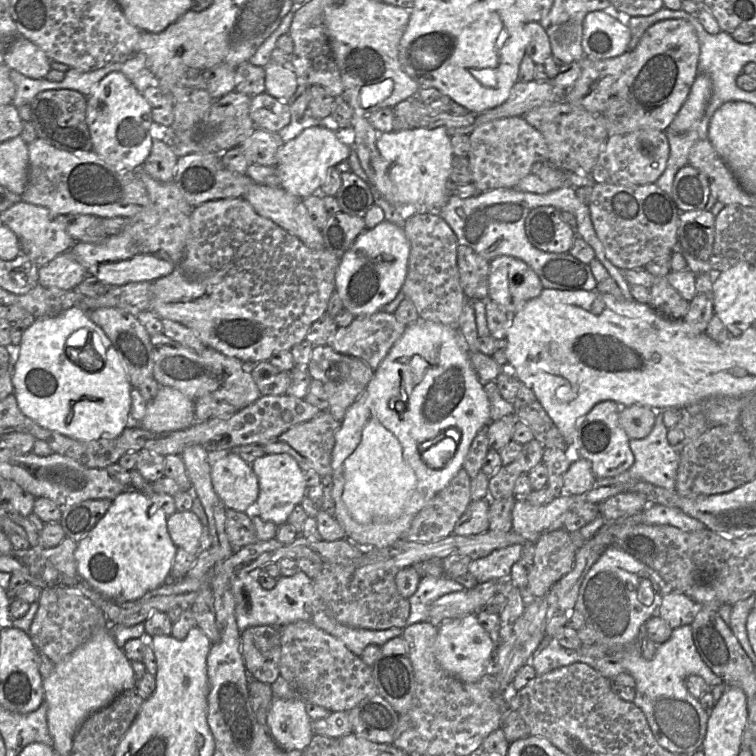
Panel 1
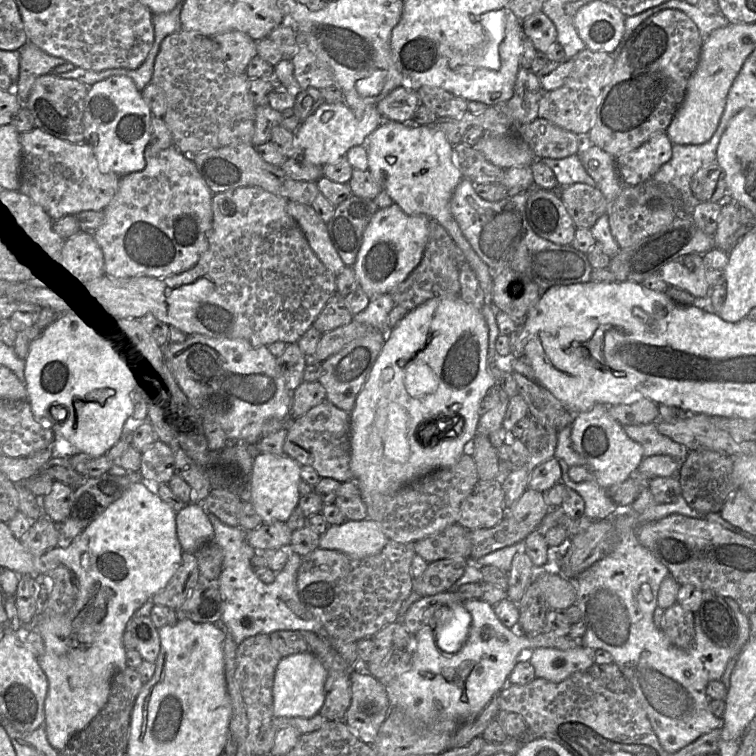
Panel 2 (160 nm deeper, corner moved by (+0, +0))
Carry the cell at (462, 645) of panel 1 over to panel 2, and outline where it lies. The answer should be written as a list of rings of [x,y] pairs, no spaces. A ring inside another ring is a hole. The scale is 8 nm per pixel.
[[[480,599],[464,602],[464,608],[470,613],[472,621],[468,636],[457,652],[445,652],[439,648],[435,629],[423,626],[415,636],[415,654],[411,668],[397,674],[387,685],[387,695],[391,708],[402,709],[405,714],[426,728],[439,733],[454,734],[455,731],[470,718],[475,718],[508,684],[508,677],[518,663],[519,655],[524,649],[555,648],[570,650],[579,642],[567,636],[558,636],[552,632],[543,632],[536,636],[517,635],[504,626],[496,616],[493,606]]]

